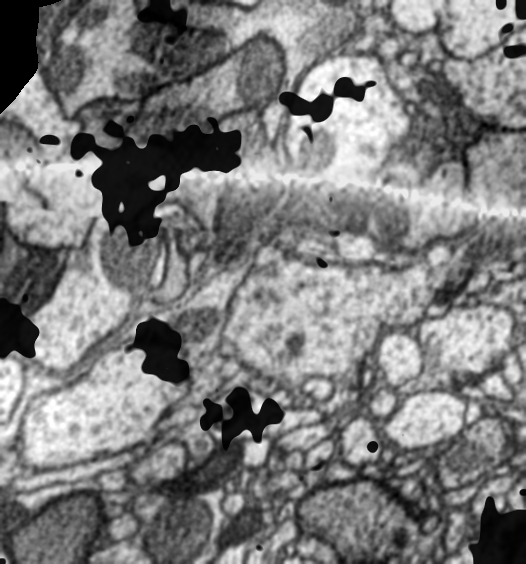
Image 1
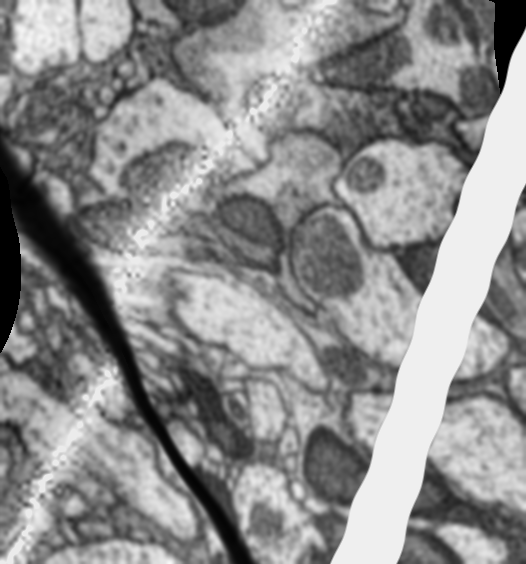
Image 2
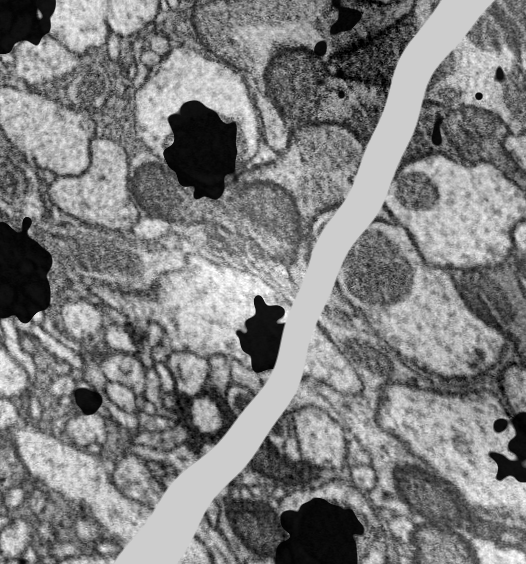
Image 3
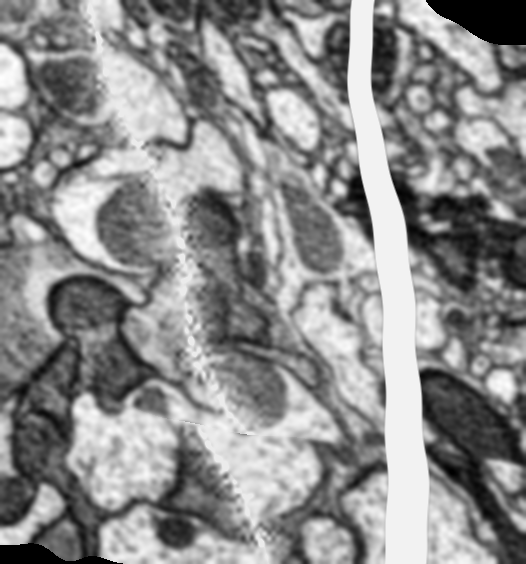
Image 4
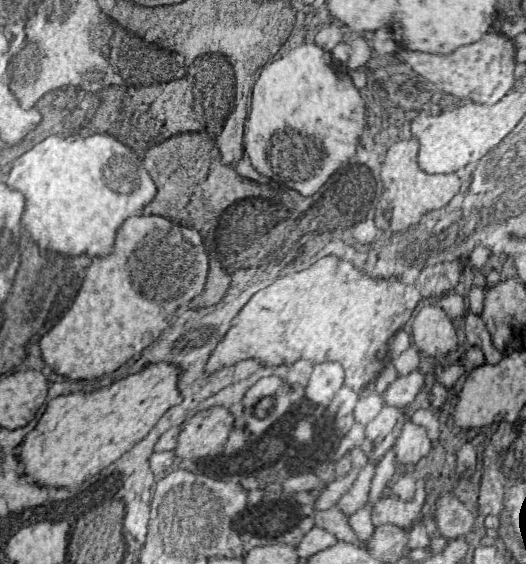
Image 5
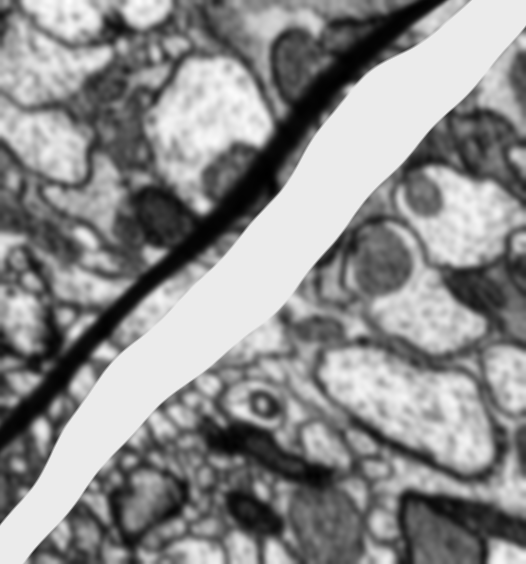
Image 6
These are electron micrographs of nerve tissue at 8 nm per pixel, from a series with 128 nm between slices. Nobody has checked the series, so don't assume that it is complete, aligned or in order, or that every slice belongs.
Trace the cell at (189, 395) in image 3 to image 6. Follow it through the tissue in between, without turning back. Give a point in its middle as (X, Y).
(208, 383)

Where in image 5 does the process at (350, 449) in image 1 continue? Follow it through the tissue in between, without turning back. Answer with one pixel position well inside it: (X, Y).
(412, 444)

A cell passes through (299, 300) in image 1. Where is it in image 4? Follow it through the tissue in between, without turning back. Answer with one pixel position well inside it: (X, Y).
(336, 339)

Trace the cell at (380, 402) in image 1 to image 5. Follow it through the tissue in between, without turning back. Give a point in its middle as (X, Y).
(438, 394)

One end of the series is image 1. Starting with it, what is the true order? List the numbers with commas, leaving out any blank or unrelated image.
1, 6, 5, 3, 2, 4

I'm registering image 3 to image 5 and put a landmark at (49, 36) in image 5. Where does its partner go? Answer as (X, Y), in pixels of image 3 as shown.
(495, 57)

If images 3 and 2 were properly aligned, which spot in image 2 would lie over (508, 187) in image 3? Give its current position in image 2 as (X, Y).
(451, 162)

